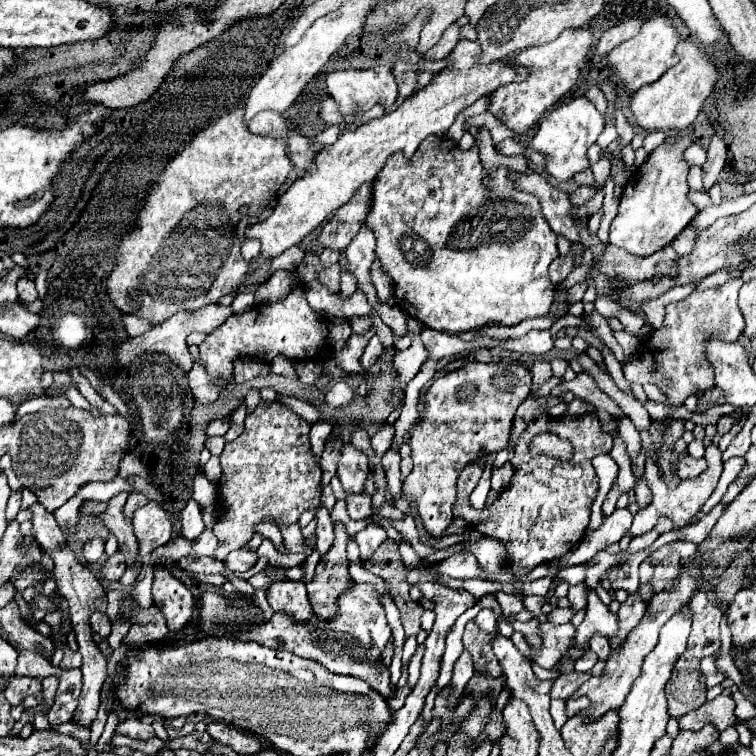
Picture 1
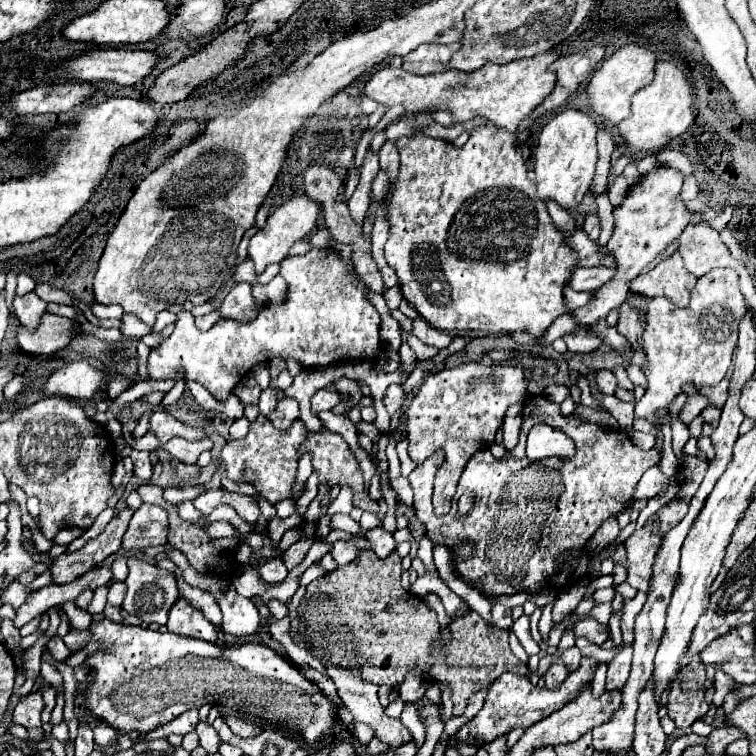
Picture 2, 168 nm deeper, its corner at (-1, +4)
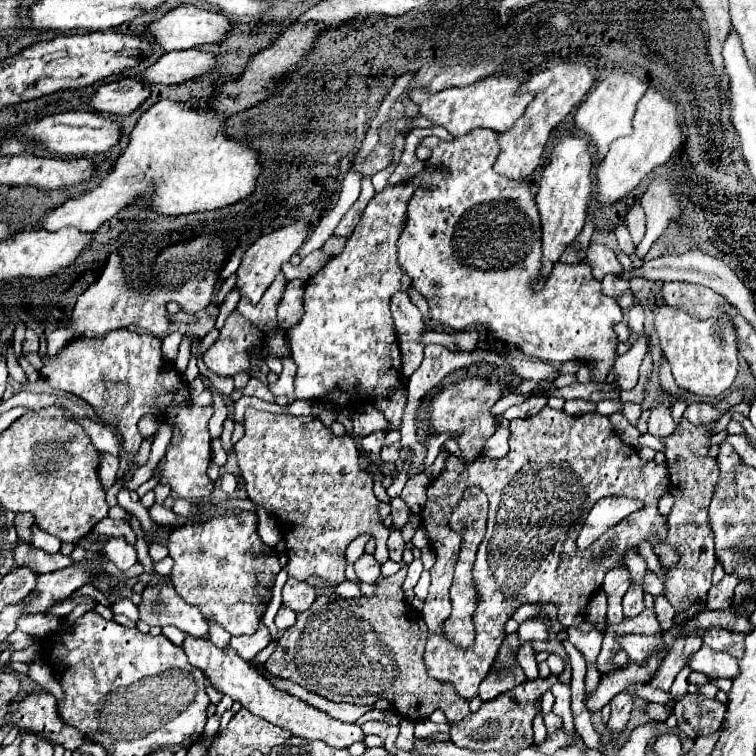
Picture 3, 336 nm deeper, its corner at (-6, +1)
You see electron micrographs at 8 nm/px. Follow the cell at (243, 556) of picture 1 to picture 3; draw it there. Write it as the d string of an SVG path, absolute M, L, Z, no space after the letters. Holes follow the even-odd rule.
M294 579L286 581L286 585L282 589L282 597L284 597L284 605L296 613L306 611L312 605L312 601L316 599L314 589L308 583L298 583Z

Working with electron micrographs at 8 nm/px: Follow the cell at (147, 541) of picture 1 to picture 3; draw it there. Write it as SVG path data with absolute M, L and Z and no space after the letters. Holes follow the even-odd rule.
M112 537L110 543L102 547L102 551L106 551L106 555L110 555L110 561L122 571L130 569L136 563L136 549L122 537Z

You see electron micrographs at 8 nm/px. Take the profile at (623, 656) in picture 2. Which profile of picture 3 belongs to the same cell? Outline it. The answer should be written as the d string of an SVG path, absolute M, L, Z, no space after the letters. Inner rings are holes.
M626 691L618 693L618 695L610 701L610 707L612 707L612 715L610 715L610 721L608 721L606 729L608 729L610 739L618 739L620 733L626 729L626 723L628 723L628 719L630 719L632 695L626 693Z

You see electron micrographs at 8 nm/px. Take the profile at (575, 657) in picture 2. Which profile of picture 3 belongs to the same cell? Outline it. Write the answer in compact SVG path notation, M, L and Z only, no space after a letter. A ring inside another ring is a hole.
M558 682L554 684L551 688L551 691L555 697L552 712L562 718L563 727L567 733L572 733L575 731L573 715L570 709L571 704L570 687L571 687L570 685Z

